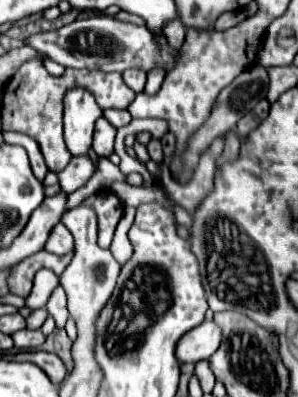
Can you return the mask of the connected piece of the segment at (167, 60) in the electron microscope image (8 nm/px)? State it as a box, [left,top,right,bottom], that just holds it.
[29,16,177,72]

